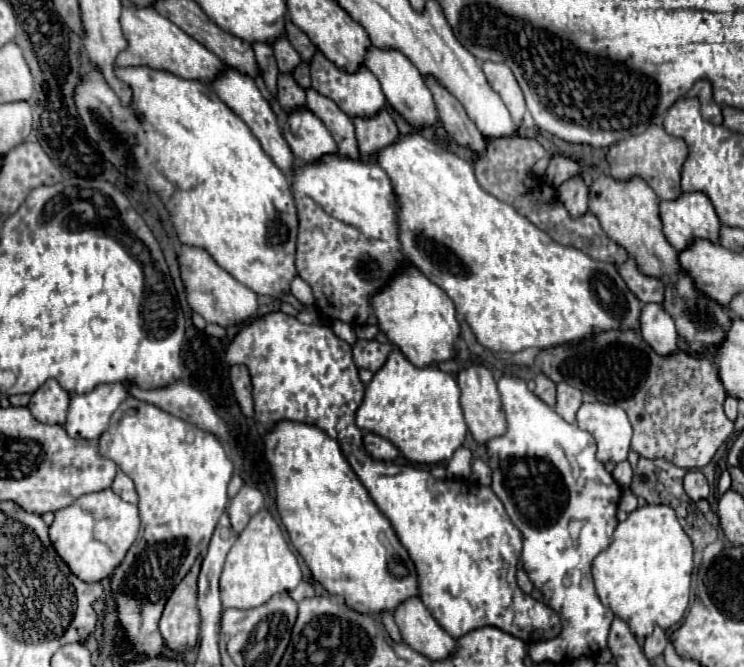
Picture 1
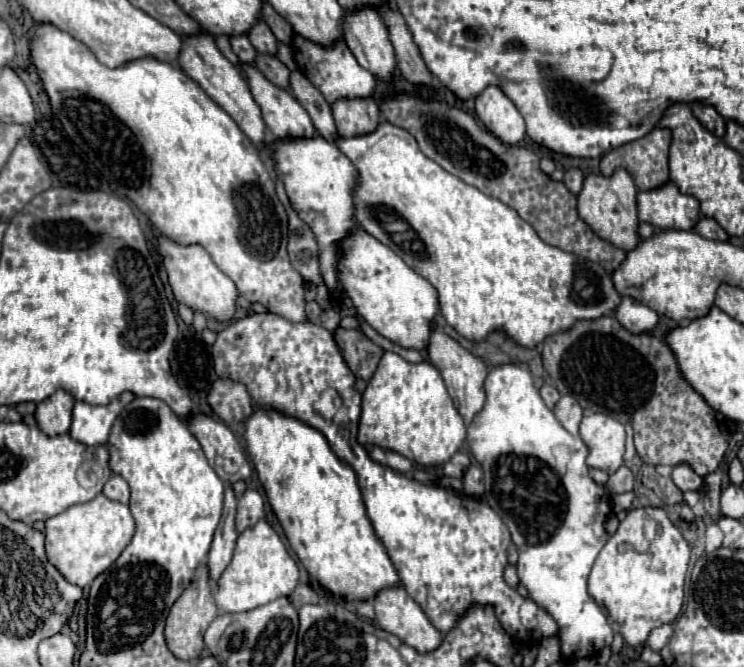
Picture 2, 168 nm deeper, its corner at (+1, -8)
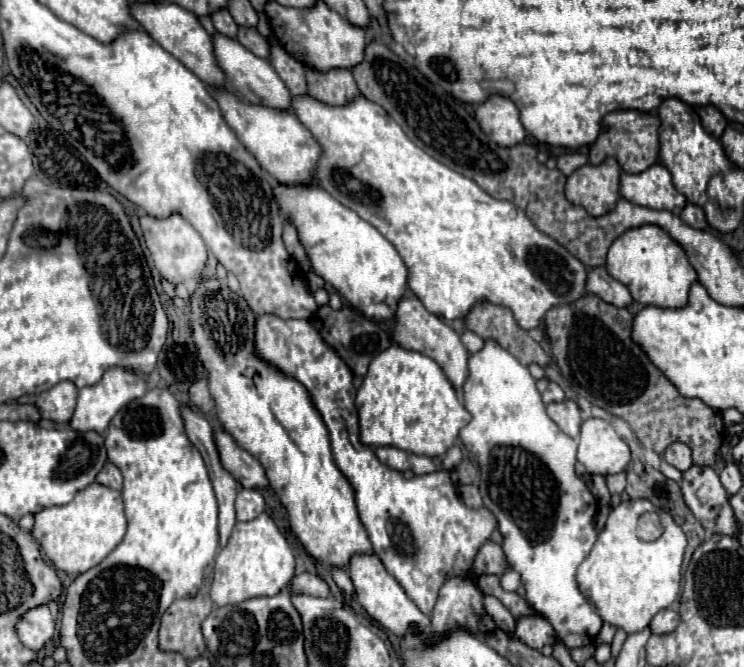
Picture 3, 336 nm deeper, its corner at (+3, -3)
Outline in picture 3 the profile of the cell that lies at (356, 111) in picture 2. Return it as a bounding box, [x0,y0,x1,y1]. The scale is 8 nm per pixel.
[306,68,360,106]

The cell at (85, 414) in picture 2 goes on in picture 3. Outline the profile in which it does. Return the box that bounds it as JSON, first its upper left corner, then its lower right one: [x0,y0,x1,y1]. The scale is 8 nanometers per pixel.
[70,368,146,434]

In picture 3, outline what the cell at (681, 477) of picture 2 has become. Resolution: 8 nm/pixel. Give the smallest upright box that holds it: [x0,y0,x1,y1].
[664,442,692,472]

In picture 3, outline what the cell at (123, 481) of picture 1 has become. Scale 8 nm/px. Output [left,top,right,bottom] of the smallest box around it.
[96,464,122,490]

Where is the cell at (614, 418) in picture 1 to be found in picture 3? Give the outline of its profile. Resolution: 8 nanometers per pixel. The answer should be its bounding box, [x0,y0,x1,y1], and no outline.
[578,420,630,474]

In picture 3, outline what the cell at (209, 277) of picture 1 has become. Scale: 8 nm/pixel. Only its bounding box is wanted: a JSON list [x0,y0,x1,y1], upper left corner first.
[140,214,208,284]

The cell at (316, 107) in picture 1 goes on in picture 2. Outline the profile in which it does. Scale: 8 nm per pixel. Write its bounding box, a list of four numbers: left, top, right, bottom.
[290,71,338,141]

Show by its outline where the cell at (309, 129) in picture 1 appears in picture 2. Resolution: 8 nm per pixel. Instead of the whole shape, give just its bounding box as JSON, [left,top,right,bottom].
[242,63,316,137]

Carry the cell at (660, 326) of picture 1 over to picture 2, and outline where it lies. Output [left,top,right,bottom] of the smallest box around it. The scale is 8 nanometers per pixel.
[614,297,658,333]

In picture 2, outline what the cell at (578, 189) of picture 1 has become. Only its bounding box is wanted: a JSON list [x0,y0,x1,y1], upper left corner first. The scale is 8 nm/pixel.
[564,167,584,195]

